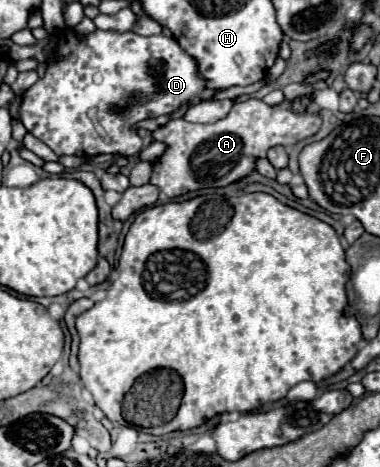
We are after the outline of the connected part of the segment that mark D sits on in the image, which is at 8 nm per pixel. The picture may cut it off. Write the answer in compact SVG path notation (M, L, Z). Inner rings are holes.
M73 30L57 34L57 48L49 60L47 72L25 94L21 104L21 120L29 134L45 142L57 156L93 158L99 154L133 156L141 152L143 142L135 132L135 124L145 118L155 118L175 112L179 106L195 106L211 100L221 90L209 90L205 78L197 74L197 62L177 46L177 40L163 34L139 36L135 32L103 32L95 30L89 36L79 36Z

